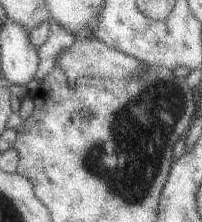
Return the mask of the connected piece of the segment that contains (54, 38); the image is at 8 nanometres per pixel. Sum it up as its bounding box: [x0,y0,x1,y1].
[26,20,77,91]

